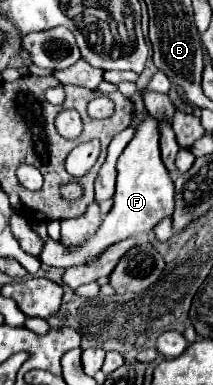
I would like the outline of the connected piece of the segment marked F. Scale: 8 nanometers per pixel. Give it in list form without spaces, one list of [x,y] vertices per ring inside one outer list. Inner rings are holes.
[[[148,117],[136,127],[134,139],[128,143],[128,147],[122,151],[118,157],[118,181],[116,181],[116,195],[114,195],[114,205],[112,209],[104,215],[100,229],[78,249],[70,249],[64,253],[60,249],[60,243],[50,239],[46,235],[46,223],[36,221],[32,223],[34,231],[40,235],[44,241],[40,261],[46,265],[56,265],[56,267],[70,267],[70,265],[82,265],[86,261],[94,261],[108,245],[128,239],[136,233],[150,233],[164,217],[172,215],[174,209],[174,181],[170,177],[170,171],[164,167],[162,157],[160,157],[160,147],[158,147],[158,129],[156,129],[156,119]]]

